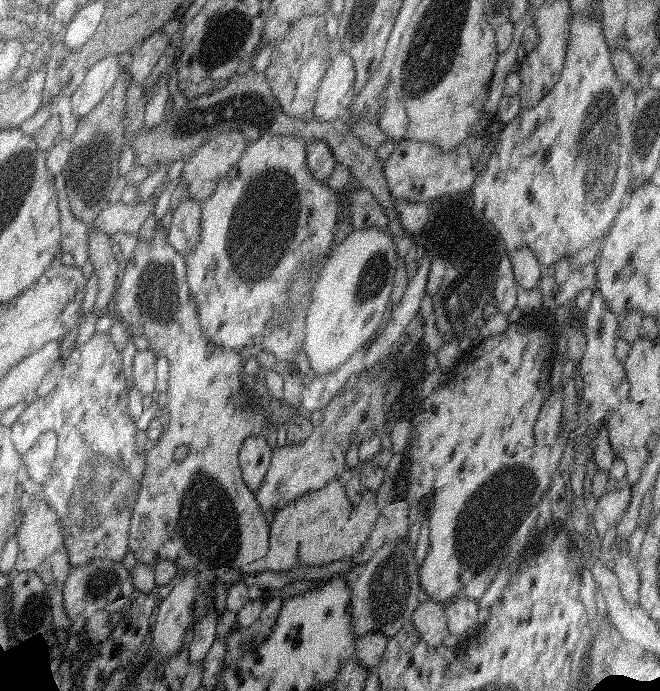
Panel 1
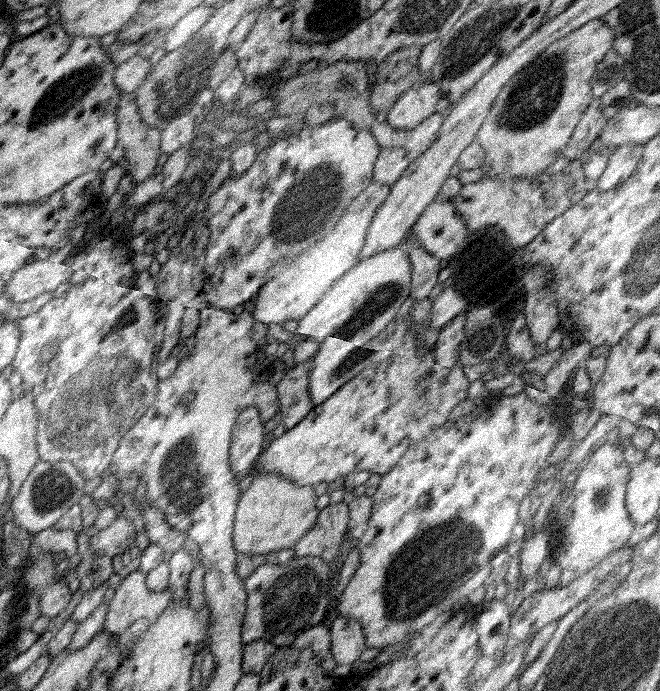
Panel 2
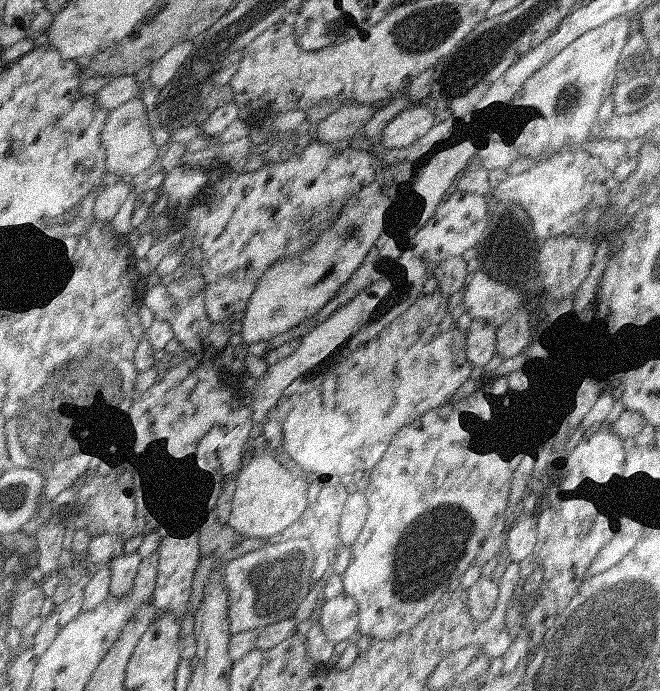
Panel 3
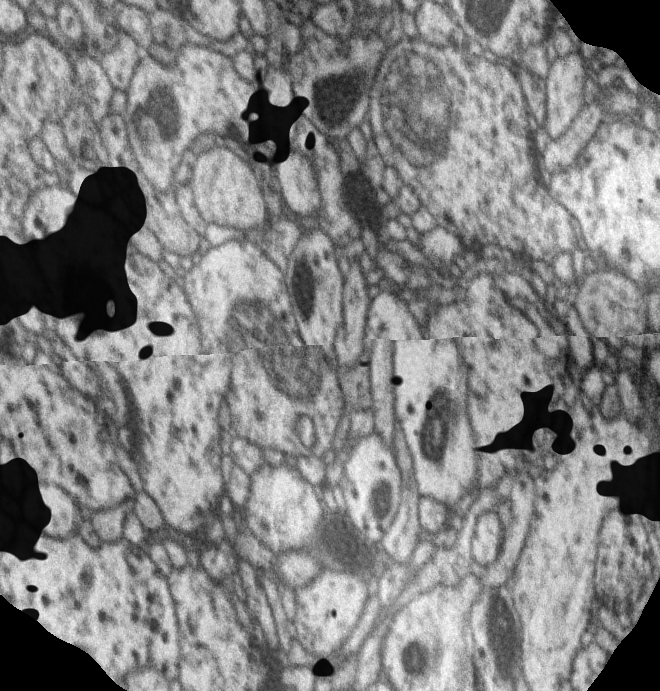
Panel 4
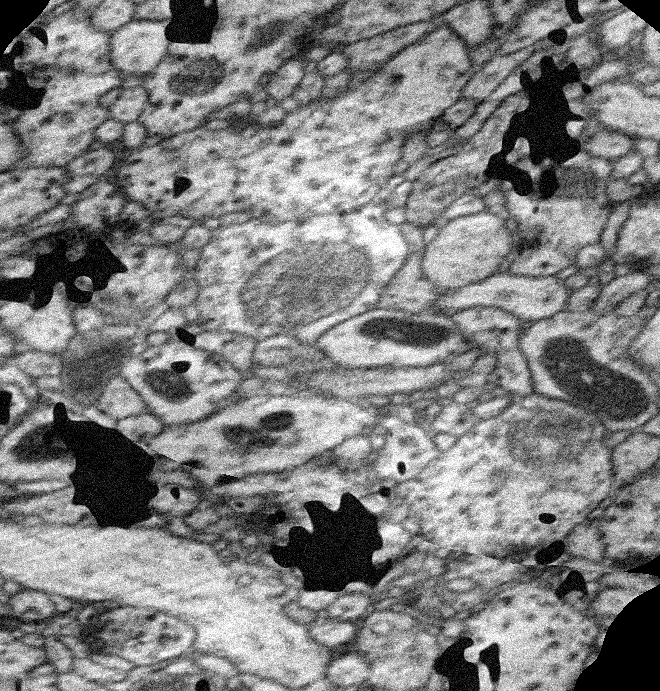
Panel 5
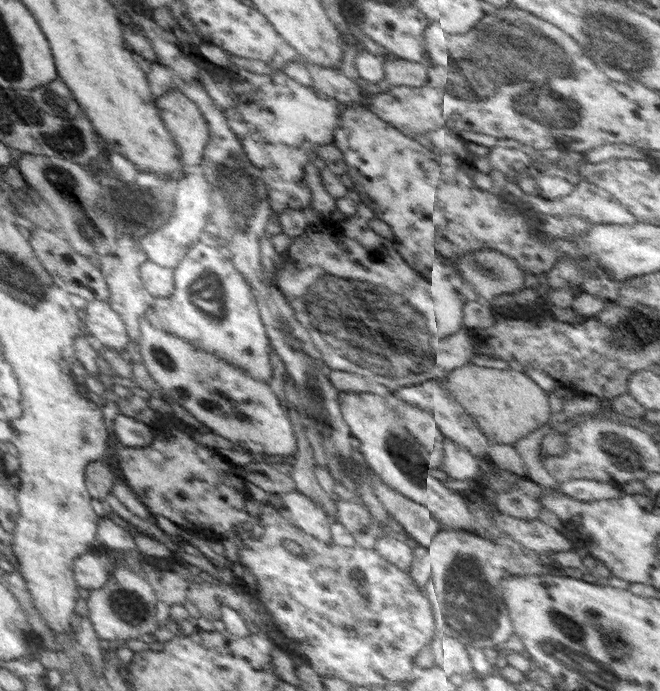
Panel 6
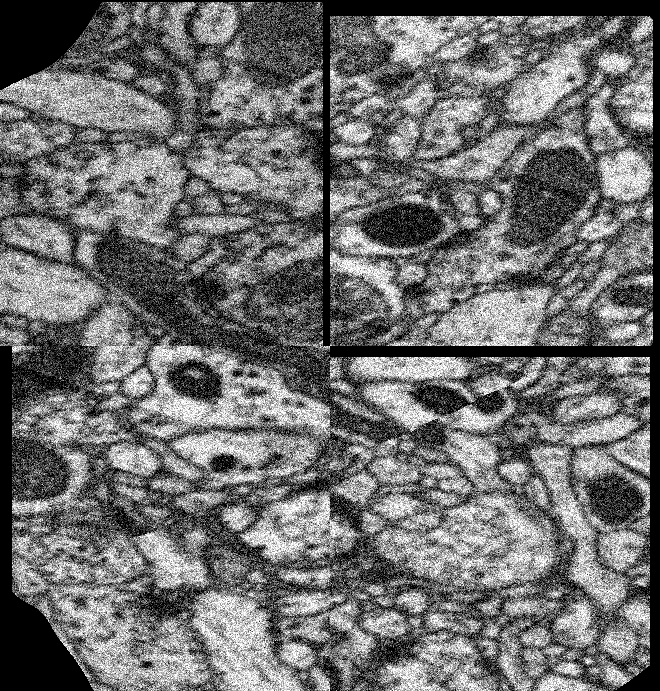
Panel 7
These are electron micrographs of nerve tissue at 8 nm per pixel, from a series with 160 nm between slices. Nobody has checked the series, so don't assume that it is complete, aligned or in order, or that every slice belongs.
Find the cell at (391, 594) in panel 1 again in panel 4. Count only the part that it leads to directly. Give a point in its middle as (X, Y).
(201, 93)

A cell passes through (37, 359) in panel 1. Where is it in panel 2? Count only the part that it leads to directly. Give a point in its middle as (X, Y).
(30, 282)

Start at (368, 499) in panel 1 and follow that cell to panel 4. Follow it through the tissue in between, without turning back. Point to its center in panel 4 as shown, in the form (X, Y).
(160, 214)

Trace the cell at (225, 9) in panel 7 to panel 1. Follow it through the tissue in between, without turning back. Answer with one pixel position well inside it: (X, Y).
(645, 365)

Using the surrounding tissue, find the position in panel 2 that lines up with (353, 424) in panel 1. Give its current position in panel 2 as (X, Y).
(355, 432)

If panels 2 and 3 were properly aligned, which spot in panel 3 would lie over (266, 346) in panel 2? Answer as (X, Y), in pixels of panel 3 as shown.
(241, 353)

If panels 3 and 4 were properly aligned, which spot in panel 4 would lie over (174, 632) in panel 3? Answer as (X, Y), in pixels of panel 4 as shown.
(165, 39)

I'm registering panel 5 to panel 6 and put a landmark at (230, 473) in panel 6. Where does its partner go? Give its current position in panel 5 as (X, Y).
(334, 486)

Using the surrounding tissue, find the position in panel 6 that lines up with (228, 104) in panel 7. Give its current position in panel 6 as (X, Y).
(415, 116)

